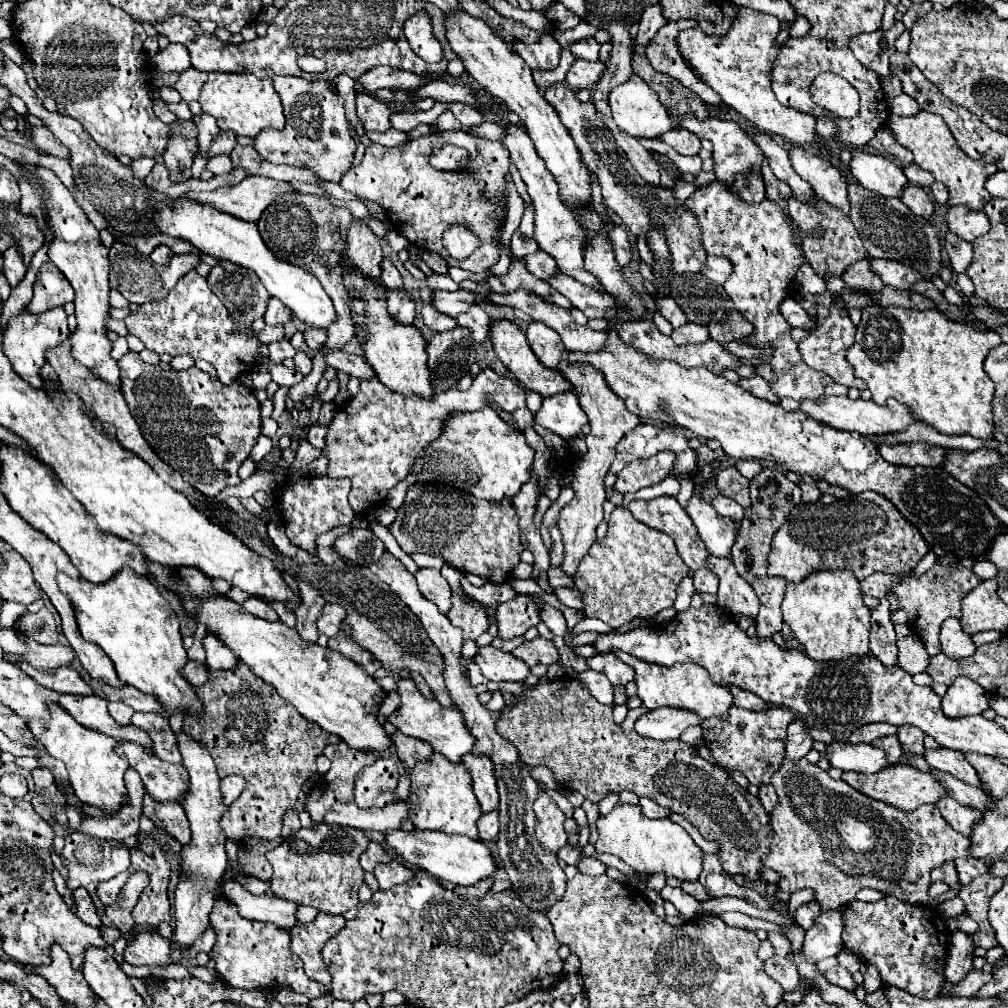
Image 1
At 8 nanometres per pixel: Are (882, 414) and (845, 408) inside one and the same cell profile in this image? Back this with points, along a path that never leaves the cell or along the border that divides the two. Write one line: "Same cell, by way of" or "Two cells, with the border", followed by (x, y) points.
Same cell, by way of (863, 406)

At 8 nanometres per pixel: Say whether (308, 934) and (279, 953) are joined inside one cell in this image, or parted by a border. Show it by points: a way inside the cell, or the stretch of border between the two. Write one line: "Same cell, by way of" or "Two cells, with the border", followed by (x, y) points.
Two cells, with the border (290, 930), (291, 951), (300, 957), (300, 962), (304, 963), (304, 970), (308, 978), (320, 983), (323, 987), (329, 988)

